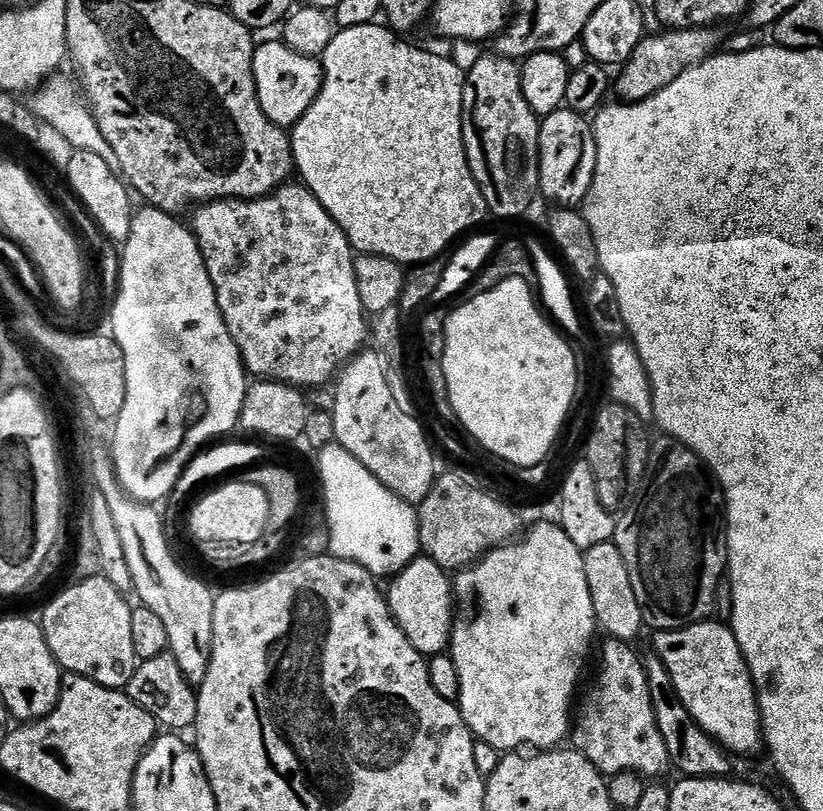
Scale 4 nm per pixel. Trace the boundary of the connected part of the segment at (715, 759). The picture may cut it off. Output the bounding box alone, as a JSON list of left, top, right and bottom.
[644,654,733,780]

